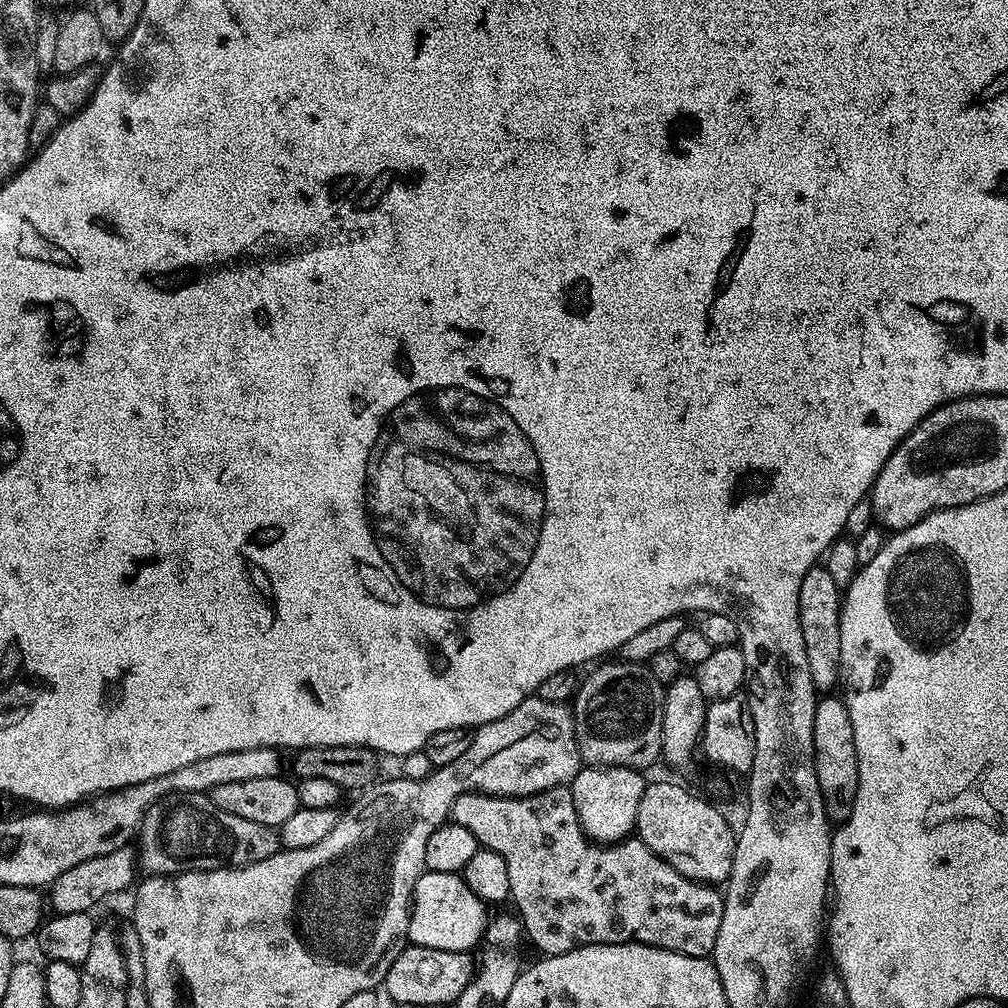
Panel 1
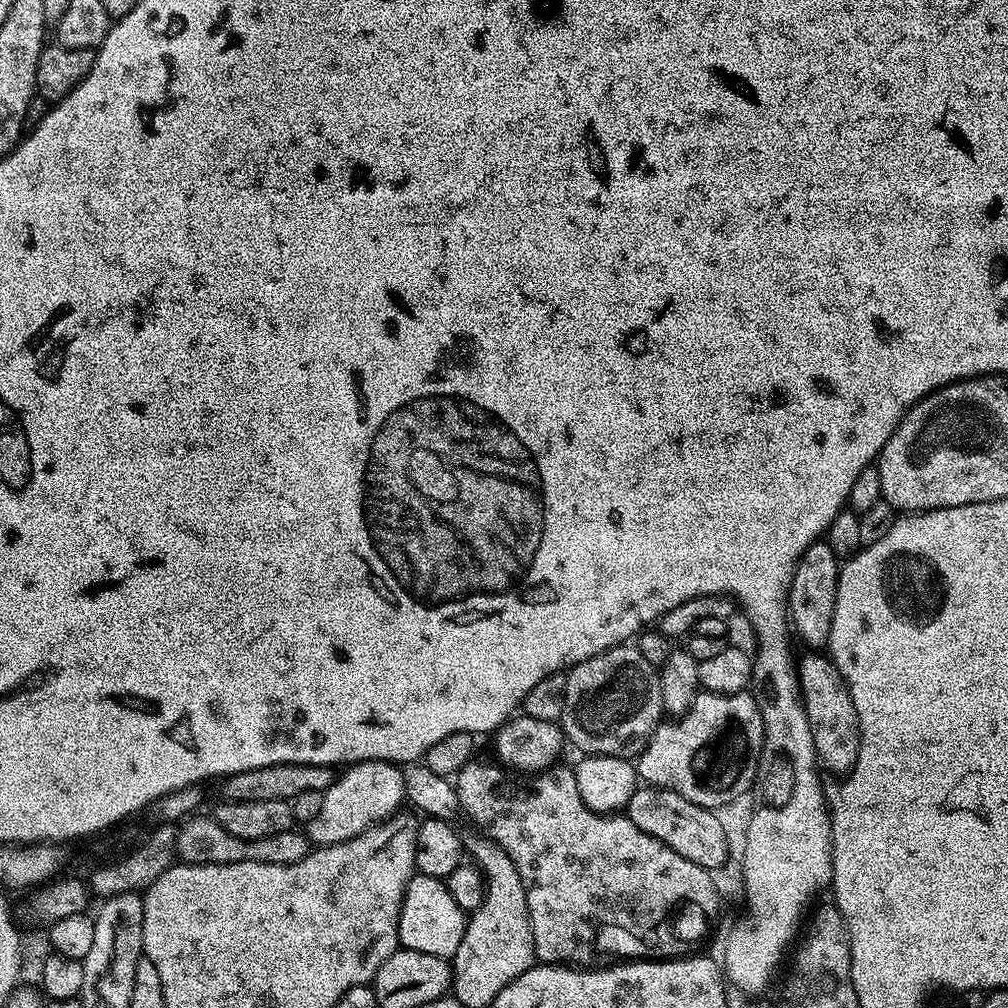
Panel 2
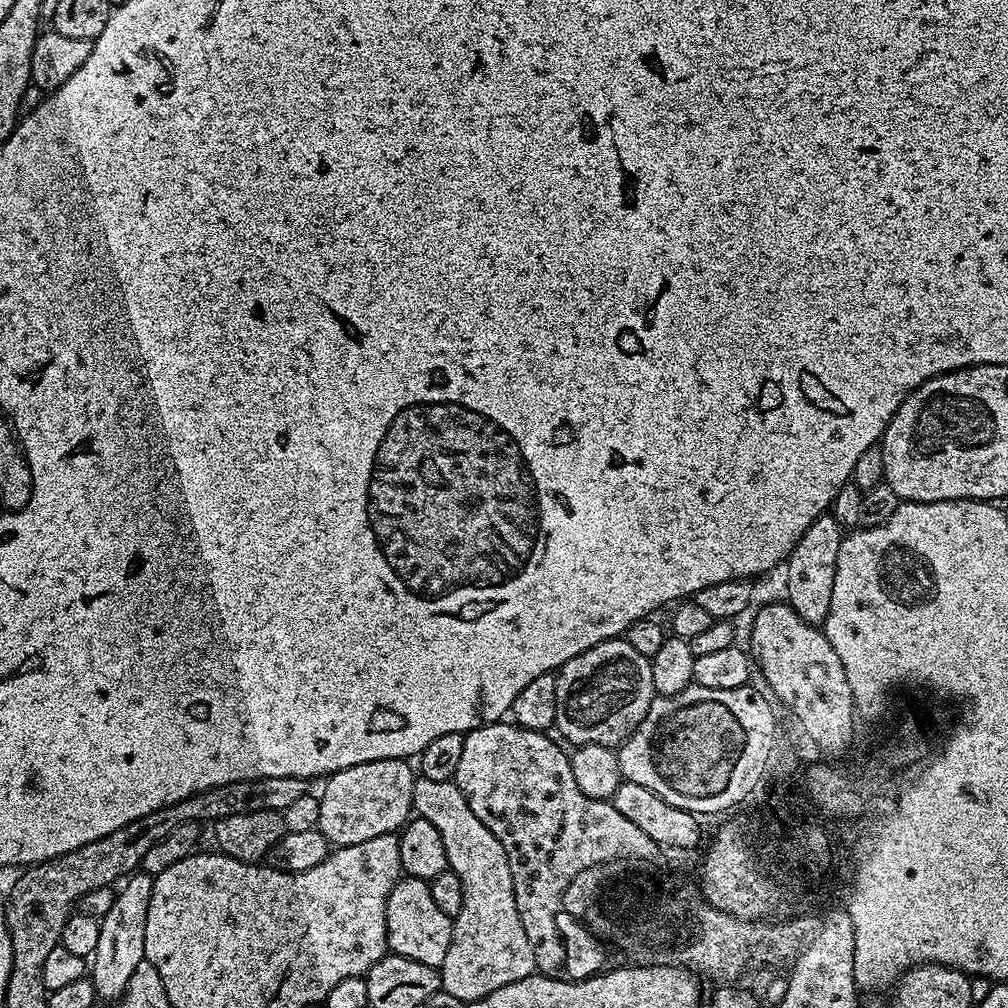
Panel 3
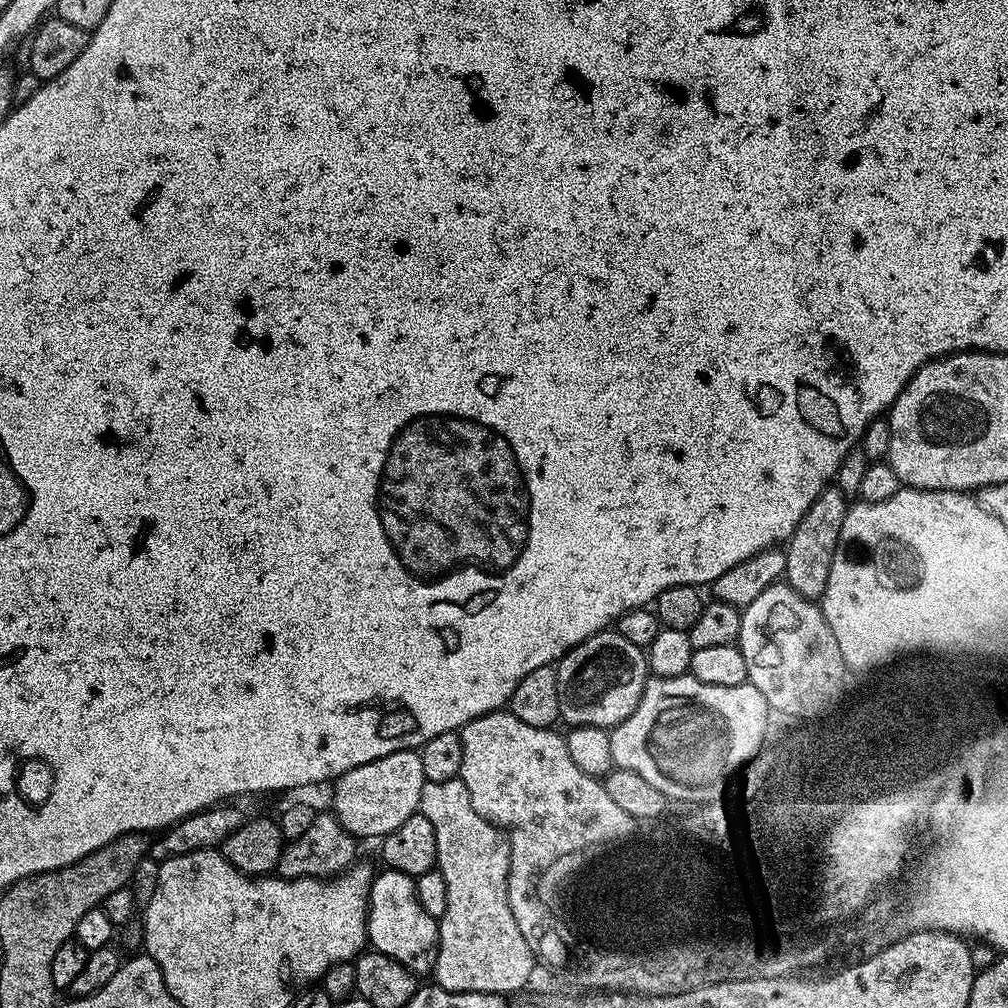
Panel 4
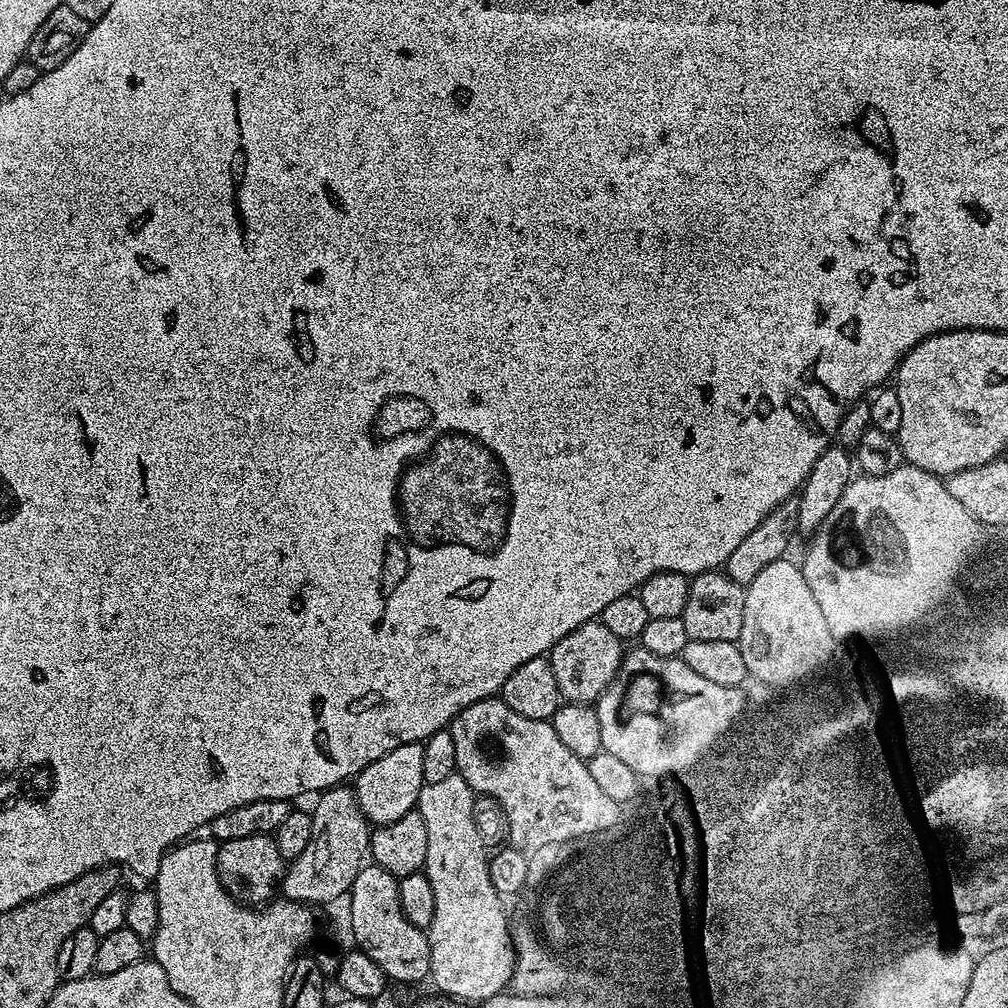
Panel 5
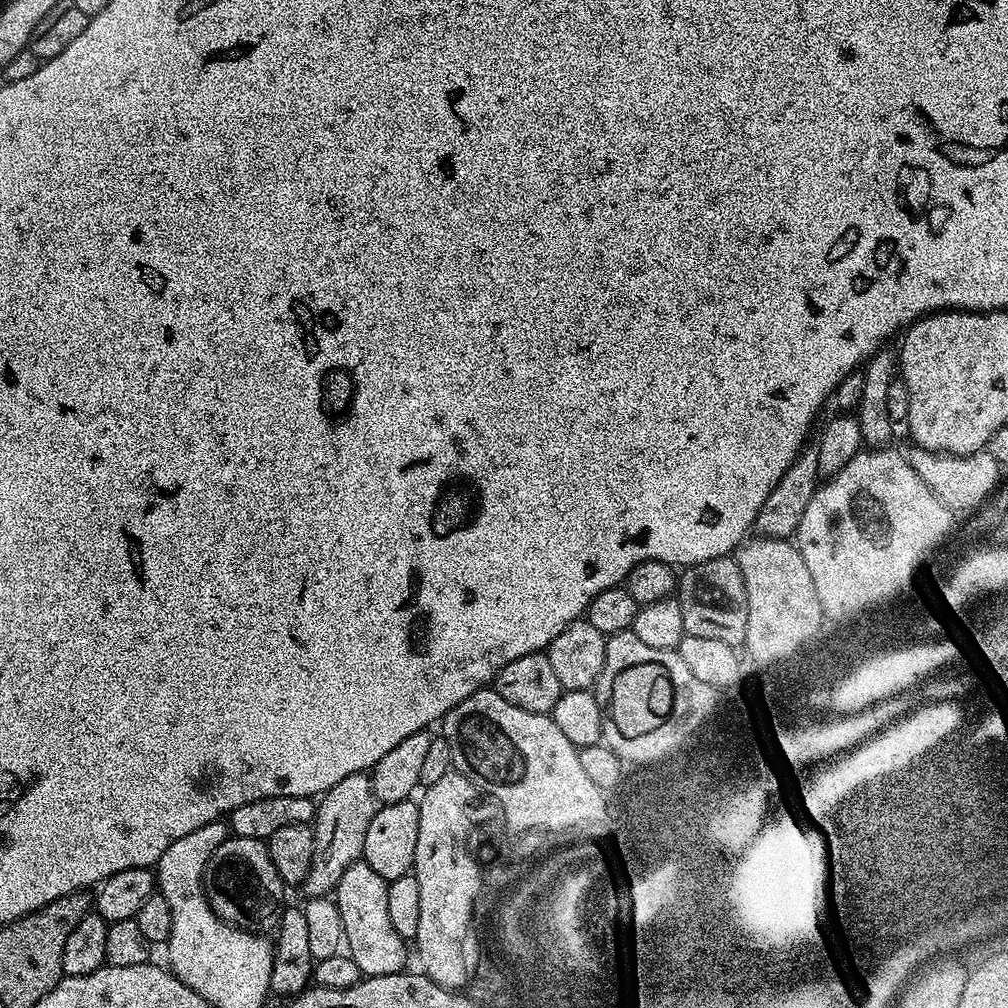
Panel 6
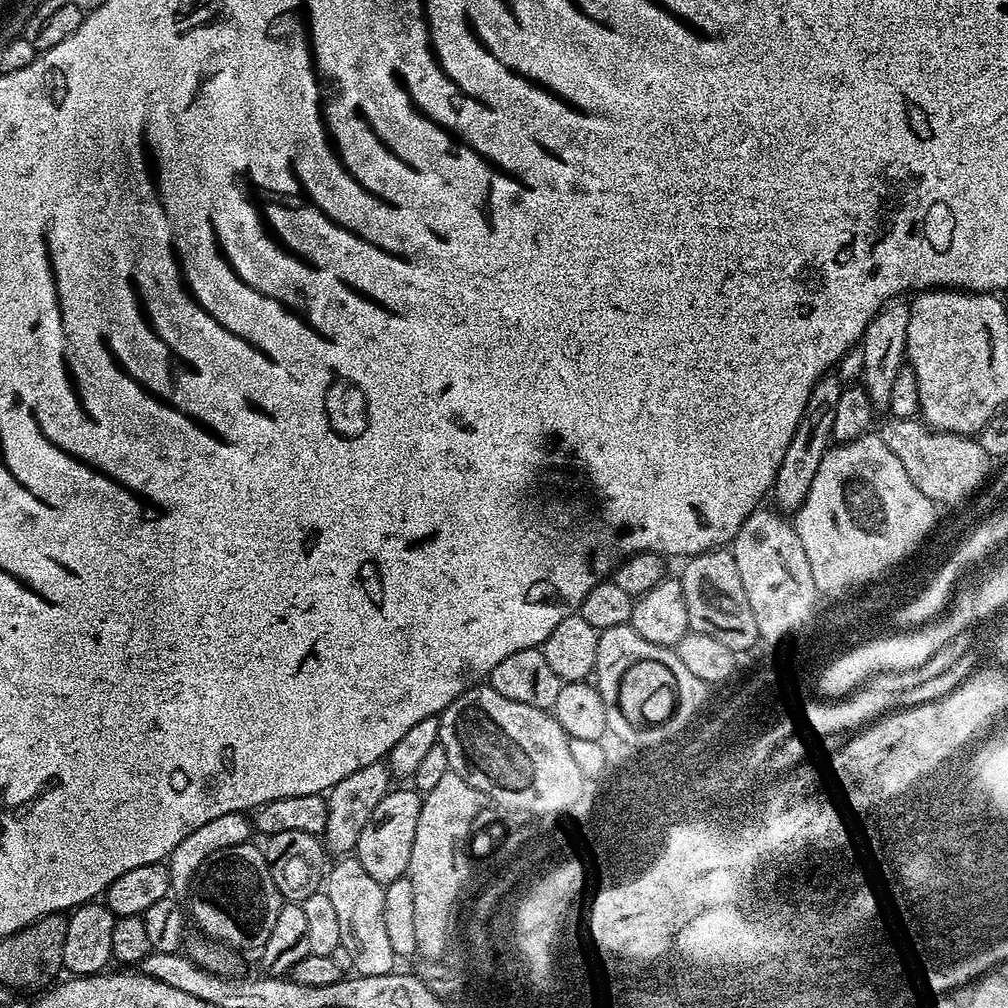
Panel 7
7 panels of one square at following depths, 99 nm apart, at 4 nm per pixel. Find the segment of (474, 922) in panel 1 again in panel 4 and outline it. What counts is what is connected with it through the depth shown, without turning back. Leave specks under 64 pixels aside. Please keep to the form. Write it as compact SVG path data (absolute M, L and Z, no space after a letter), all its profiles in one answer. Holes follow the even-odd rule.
M385 867L372 877L368 899L368 944L386 958L406 966L417 977L431 973L436 967L440 925L437 917L426 914L416 898L416 881L398 870Z

